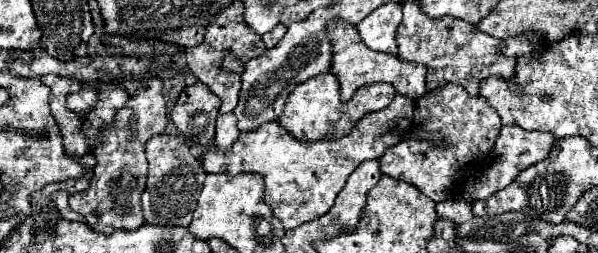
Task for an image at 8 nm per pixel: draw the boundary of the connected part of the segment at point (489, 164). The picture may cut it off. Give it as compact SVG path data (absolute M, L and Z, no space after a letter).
M504 125L502 131L500 131L500 135L498 135L498 139L496 139L496 145L492 147L494 151L492 151L492 153L486 157L486 161L482 163L482 173L478 173L474 179L470 179L470 181L466 183L464 193L462 193L464 199L472 203L472 201L476 201L476 199L486 199L486 197L494 195L496 191L504 189L508 183L514 181L514 177L516 177L522 169L526 169L526 167L530 167L530 165L534 165L534 163L546 159L548 153L550 153L552 143L554 143L554 137L552 137L550 133L524 131L524 129L516 127L516 125L514 125L514 127Z

